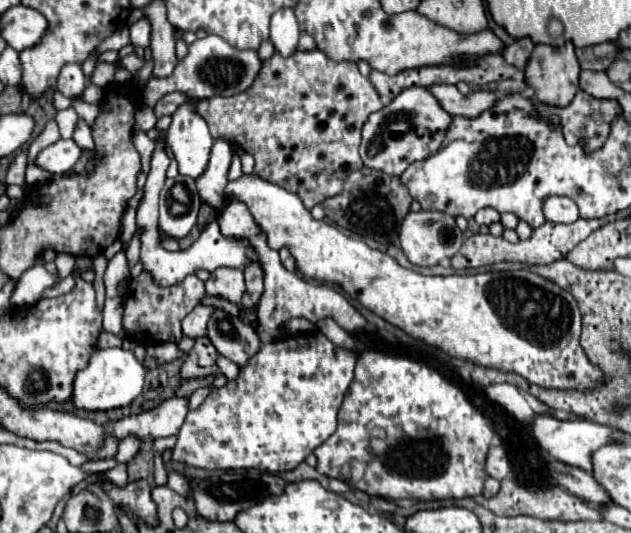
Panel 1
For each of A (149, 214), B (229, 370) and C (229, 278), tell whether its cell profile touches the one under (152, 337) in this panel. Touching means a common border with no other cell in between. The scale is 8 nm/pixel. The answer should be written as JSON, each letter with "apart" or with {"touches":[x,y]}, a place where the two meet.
{"A":{"touches":[165,285]},"B":"apart","C":{"touches":[205,288]}}

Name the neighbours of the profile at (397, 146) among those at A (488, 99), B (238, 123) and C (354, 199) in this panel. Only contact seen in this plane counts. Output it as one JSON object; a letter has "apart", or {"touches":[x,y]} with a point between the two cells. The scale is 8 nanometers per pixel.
{"A":{"touches":[438,103]},"B":{"touches":[360,135]},"C":{"touches":[381,171]}}

